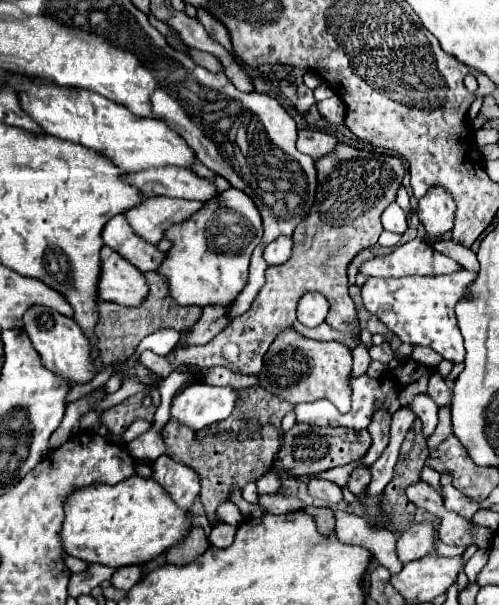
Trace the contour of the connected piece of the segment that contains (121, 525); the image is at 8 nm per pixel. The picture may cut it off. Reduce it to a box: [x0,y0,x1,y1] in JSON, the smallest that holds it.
[61,476,193,568]

